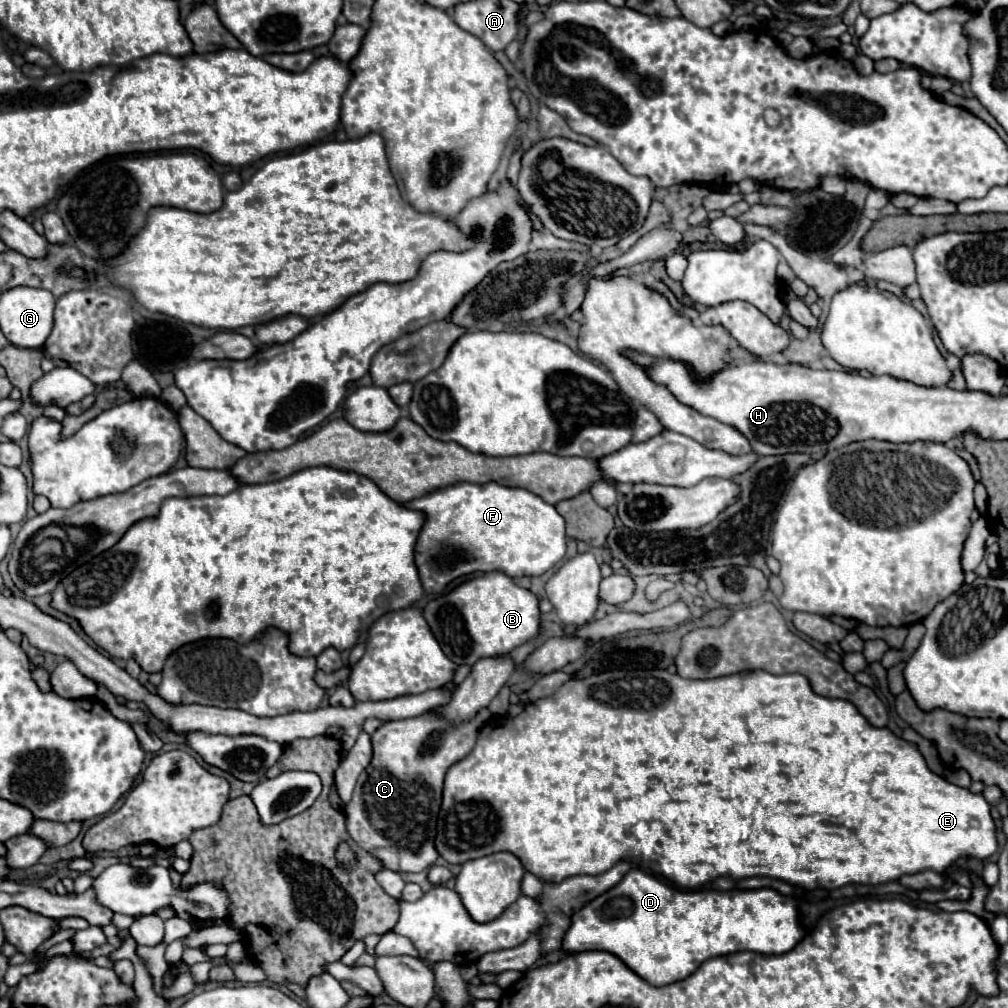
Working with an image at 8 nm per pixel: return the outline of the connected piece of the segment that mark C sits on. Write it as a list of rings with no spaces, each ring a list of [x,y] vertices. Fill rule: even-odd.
[[[482,709],[478,717],[474,717],[472,721],[462,725],[452,725],[450,721],[442,719],[440,713],[426,713],[414,719],[382,723],[374,731],[372,735],[374,759],[368,765],[368,769],[360,775],[354,795],[350,803],[344,807],[344,817],[346,817],[348,835],[372,857],[376,857],[382,867],[396,873],[420,873],[438,859],[434,839],[436,839],[438,811],[442,803],[444,775],[456,761],[464,759],[472,751],[476,735],[488,717],[490,711]]]

